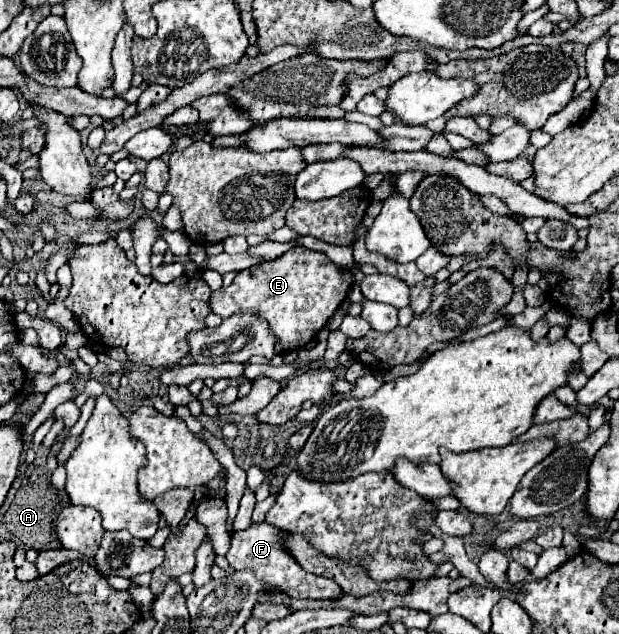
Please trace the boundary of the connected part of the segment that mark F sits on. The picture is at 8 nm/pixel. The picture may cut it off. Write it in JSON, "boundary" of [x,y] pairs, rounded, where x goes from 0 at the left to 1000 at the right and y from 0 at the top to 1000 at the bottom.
{"boundary":[[[430,823],[423,826],[407,826],[404,833],[391,836],[391,839],[378,839],[375,842],[375,855],[372,855],[372,868],[363,875],[372,896],[378,899],[394,899],[404,896],[410,899],[410,905],[426,915],[433,924],[446,924],[452,931],[459,931],[468,943],[543,943],[549,940],[549,924],[530,912],[520,909],[507,909],[491,902],[491,896],[456,864],[456,836],[433,830]]]}

